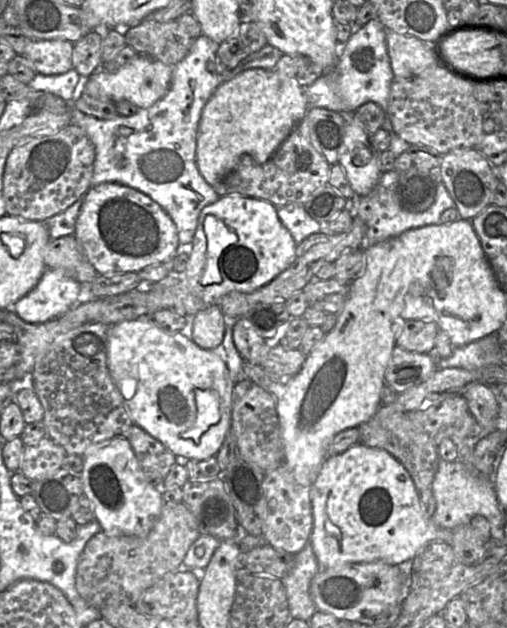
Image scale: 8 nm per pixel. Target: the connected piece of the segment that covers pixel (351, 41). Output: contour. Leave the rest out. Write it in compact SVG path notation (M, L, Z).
M376 18L354 30L344 45L339 44L339 60L336 66L304 88L309 106L354 113L367 102L379 105L384 111L385 118L381 128L390 134L389 150L397 157L408 151L411 145L395 133L388 114L388 98L393 79L386 45L386 28Z

